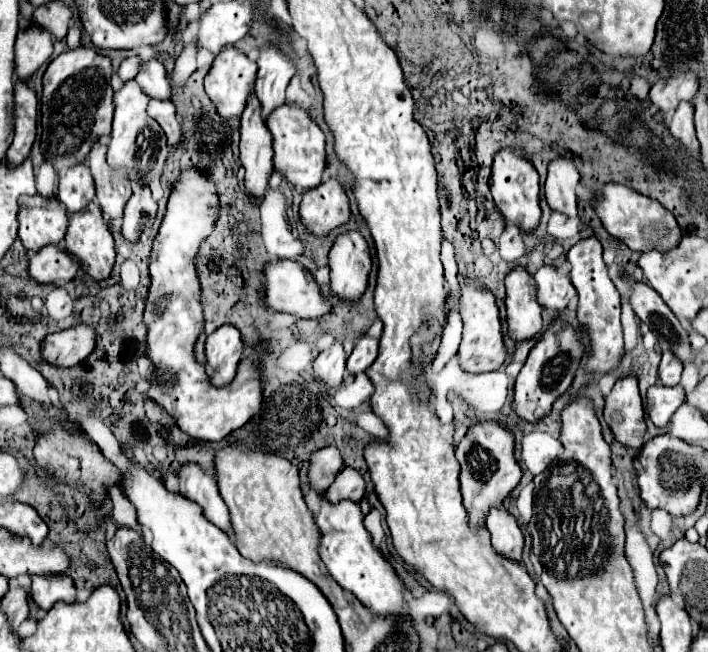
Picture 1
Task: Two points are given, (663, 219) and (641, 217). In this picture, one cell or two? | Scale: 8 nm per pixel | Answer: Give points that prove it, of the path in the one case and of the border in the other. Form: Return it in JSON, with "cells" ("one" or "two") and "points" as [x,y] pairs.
{"cells":"one","points":[[652,216]]}

